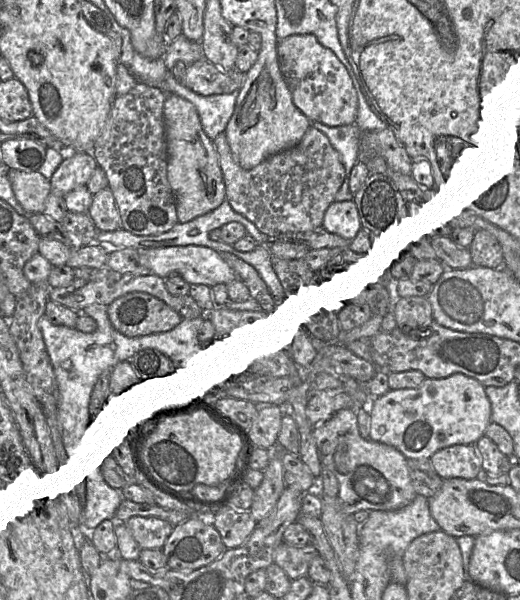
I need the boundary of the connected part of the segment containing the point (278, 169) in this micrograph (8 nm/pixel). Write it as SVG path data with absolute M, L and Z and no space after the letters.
M312 127L301 146L291 152L277 154L251 170L240 165L231 151L225 132L220 133L213 143L219 156L229 203L237 213L251 221L272 244L294 246L307 239L328 236L326 214L330 206L337 202L336 194L345 181L346 172L339 153L324 134Z

